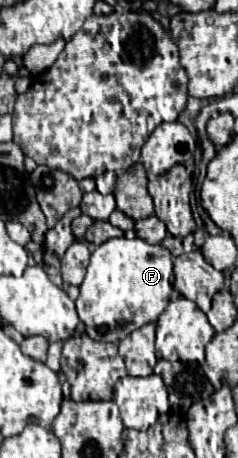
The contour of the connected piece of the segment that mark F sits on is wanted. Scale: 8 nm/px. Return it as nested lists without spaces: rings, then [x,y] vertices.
[[[112,238],[100,244],[88,264],[76,308],[86,326],[86,334],[98,342],[120,342],[136,328],[156,322],[166,310],[174,284],[173,256],[164,246],[148,244],[140,238]]]

